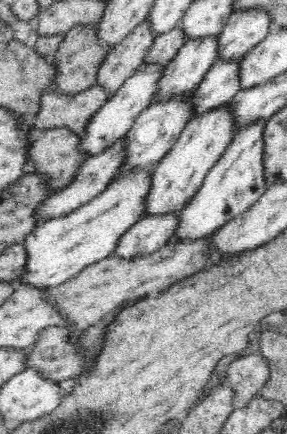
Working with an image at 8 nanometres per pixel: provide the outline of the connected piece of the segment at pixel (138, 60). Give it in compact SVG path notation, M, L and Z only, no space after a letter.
M147 20L137 25L126 39L107 51L107 55L99 64L95 85L113 96L120 86L134 75L134 71L143 64L155 37Z

